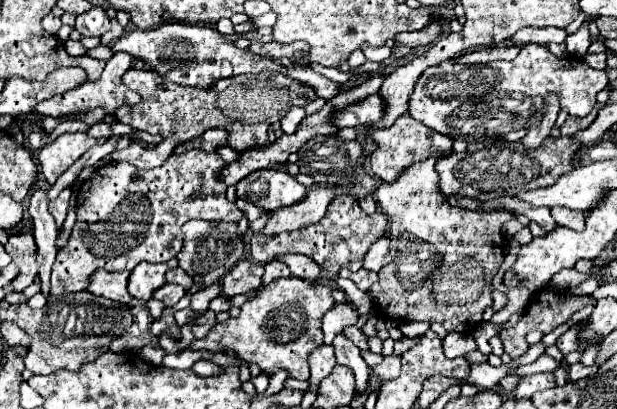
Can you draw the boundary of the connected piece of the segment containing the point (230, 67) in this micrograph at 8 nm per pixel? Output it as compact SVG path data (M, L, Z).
M171 22L171 24L163 24L155 30L133 30L127 32L123 38L119 38L113 46L113 52L123 50L129 52L135 58L141 58L149 64L149 68L157 70L159 74L163 74L163 78L169 78L175 84L181 86L199 86L199 88L207 88L211 86L211 82L215 82L217 78L227 78L227 76L235 76L235 74L245 74L245 72L261 72L261 70L273 70L273 72L287 72L291 74L291 78L299 78L299 82L307 82L309 86L315 88L317 96L321 98L333 98L339 92L339 84L309 70L309 68L295 68L295 66L283 66L277 64L269 58L263 56L255 56L251 52L243 52L239 48L235 48L231 42L225 42L223 36L215 30L215 28L207 28L207 26L191 26L191 24L179 24L179 22Z

